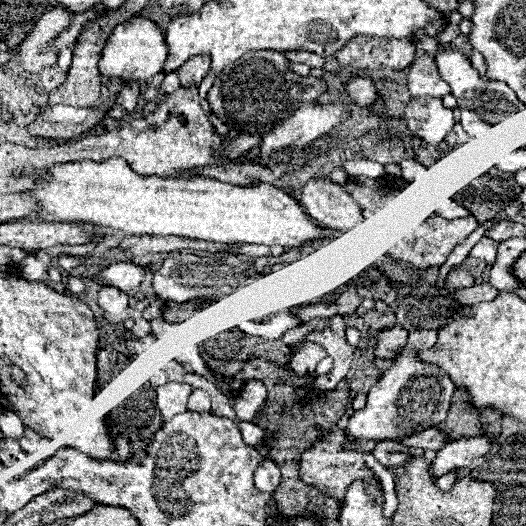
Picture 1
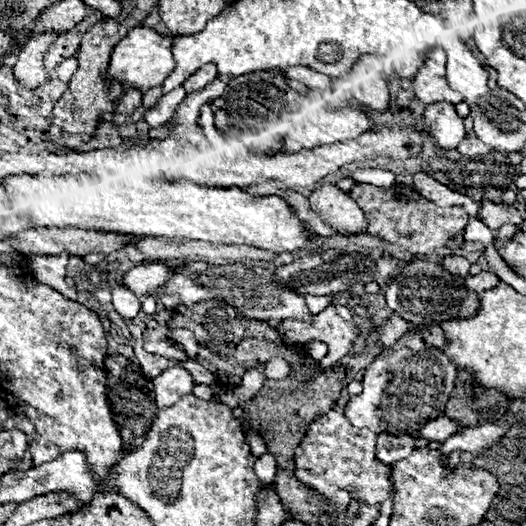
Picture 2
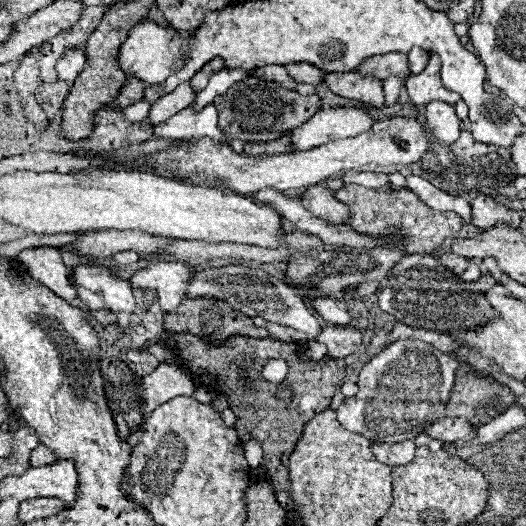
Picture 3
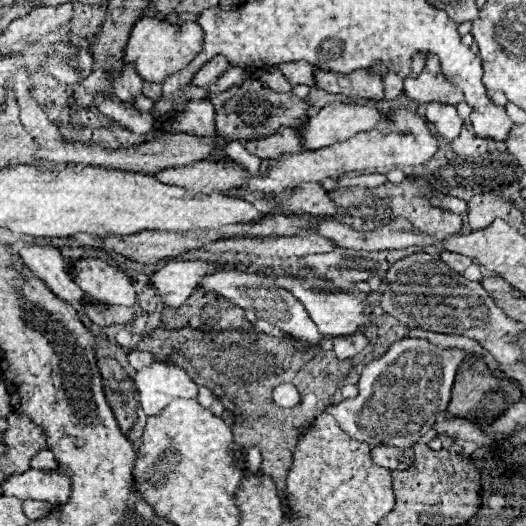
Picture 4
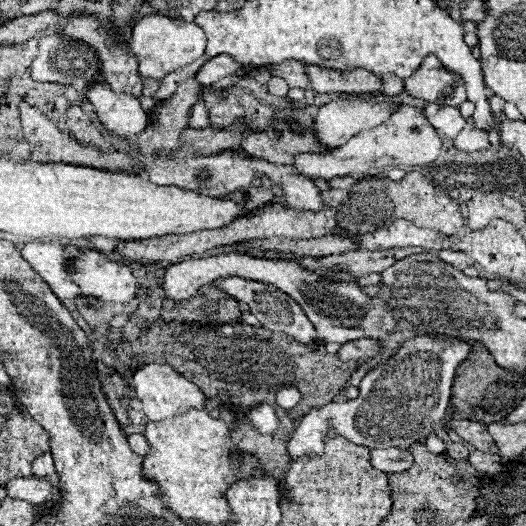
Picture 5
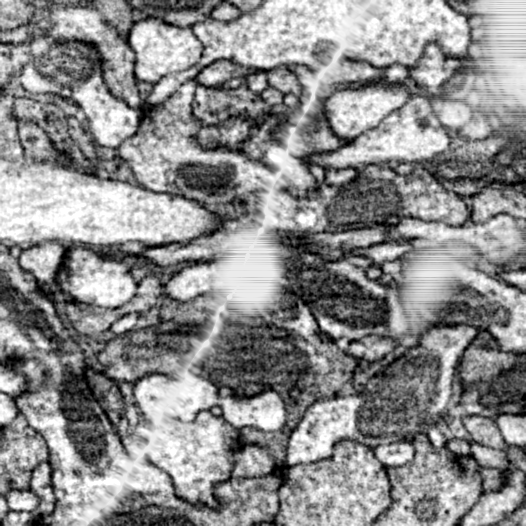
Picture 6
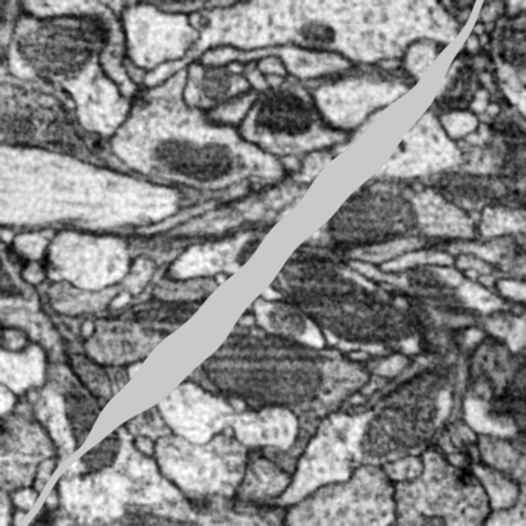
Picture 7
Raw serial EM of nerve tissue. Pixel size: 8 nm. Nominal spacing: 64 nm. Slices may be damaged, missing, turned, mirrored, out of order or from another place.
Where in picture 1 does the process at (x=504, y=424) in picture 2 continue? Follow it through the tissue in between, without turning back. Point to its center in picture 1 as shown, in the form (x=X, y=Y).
(x=459, y=453)

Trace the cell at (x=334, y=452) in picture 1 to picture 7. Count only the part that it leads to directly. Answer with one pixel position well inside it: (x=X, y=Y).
(x=351, y=518)

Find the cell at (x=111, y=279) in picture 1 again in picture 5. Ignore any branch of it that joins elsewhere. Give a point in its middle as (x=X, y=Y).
(x=340, y=311)

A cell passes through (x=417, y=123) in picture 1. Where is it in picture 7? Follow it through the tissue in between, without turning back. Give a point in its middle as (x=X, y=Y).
(x=457, y=124)

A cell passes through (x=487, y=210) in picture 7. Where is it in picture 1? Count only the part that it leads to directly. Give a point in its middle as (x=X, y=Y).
(x=500, y=232)

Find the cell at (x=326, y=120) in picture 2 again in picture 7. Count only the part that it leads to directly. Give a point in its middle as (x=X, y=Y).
(x=344, y=104)

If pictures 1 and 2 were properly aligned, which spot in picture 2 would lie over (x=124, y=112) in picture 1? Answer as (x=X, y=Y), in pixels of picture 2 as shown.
(x=127, y=123)

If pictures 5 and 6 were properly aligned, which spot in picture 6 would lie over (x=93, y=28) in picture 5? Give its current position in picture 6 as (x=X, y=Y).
(x=89, y=34)

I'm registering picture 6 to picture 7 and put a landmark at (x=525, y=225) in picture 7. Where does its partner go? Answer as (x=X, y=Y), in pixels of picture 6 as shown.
(x=516, y=209)

